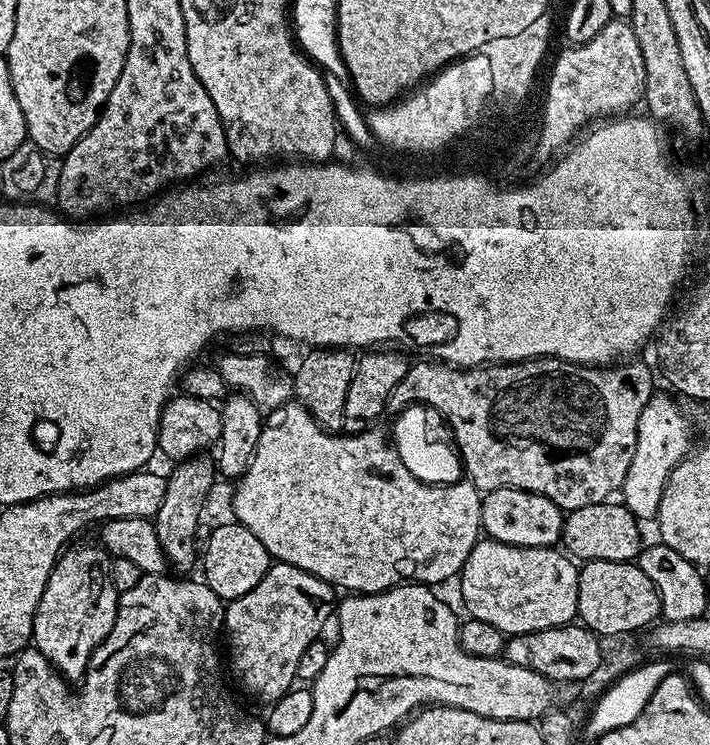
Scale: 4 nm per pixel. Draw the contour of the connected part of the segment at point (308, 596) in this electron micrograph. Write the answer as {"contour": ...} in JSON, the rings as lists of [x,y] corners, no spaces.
{"contour":[[[279,562],[269,567],[268,573],[250,590],[250,594],[242,594],[242,598],[227,601],[224,610],[223,635],[228,635],[228,648],[226,644],[226,656],[232,659],[232,668],[240,679],[240,684],[252,696],[260,700],[271,702],[282,698],[288,693],[289,688],[297,683],[296,671],[298,661],[310,646],[310,642],[321,639],[324,627],[328,620],[333,619],[334,609],[338,604],[338,592],[325,580],[318,579],[301,568],[295,568],[289,564]]]}

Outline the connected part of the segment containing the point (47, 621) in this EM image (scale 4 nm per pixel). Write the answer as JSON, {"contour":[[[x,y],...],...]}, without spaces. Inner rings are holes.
{"contour":[[[99,543],[80,544],[60,553],[55,570],[42,590],[42,602],[34,614],[32,644],[68,682],[84,678],[94,650],[110,634],[116,617],[118,593],[112,581],[112,561]]]}

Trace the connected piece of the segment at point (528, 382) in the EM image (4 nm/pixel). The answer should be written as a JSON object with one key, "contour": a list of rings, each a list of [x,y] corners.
{"contour":[[[541,358],[538,360],[519,360],[517,364],[489,364],[479,368],[458,368],[455,366],[441,366],[439,363],[413,363],[408,369],[406,378],[394,386],[388,399],[387,411],[399,414],[412,405],[428,405],[440,413],[447,421],[451,431],[451,439],[458,449],[462,461],[463,471],[467,479],[472,481],[481,494],[493,492],[499,488],[517,488],[534,494],[542,494],[550,498],[565,513],[578,510],[582,506],[603,504],[609,499],[611,492],[619,493],[624,486],[626,470],[630,470],[630,462],[634,462],[636,449],[636,435],[638,434],[638,418],[642,418],[642,406],[650,402],[654,394],[652,388],[652,372],[640,361],[640,358],[628,358],[611,366],[589,366],[586,364],[571,364],[565,360],[555,358]]]}

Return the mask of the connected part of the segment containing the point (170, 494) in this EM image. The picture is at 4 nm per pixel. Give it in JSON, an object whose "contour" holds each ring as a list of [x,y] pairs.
{"contour":[[[207,455],[192,456],[179,461],[172,473],[166,476],[166,494],[158,514],[154,517],[158,542],[164,551],[167,567],[176,574],[188,574],[198,564],[198,541],[196,531],[202,522],[204,503],[212,492],[212,483],[218,480],[218,469]]]}

